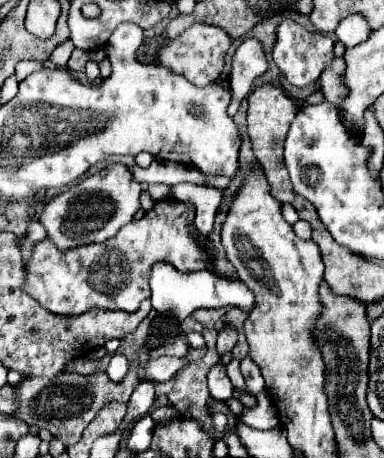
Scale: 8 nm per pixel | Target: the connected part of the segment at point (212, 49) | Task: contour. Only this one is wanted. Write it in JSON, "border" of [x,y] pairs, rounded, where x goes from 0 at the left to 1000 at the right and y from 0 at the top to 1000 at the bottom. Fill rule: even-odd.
{"border":[[[497,55],[487,68],[477,68],[456,85],[435,85],[435,94],[409,116],[404,138],[414,146],[430,146],[451,159],[477,164],[487,177],[497,177],[508,190],[539,190],[560,181],[581,159],[581,129],[602,98],[602,85],[591,85],[591,72],[570,68],[570,59],[555,55]]]}

